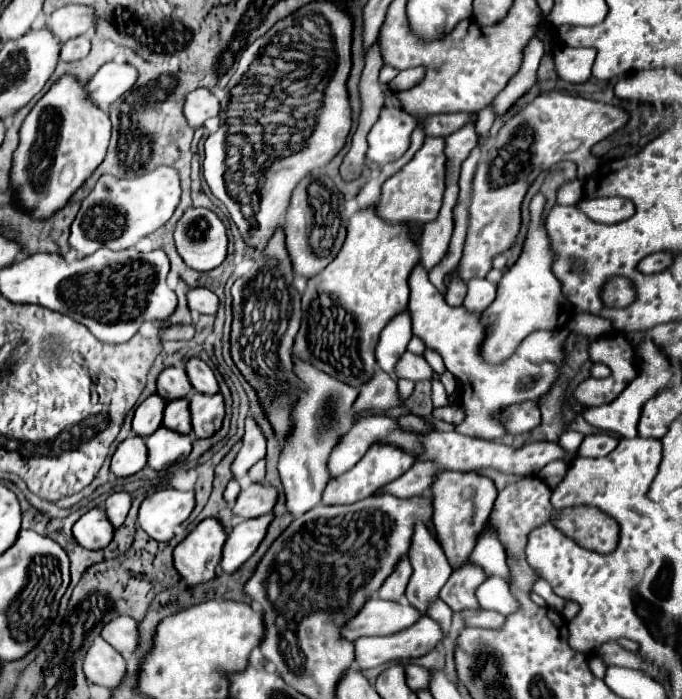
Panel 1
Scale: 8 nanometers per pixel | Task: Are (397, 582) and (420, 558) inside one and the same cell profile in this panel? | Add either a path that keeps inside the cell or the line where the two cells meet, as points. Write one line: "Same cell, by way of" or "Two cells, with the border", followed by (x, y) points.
Two cells, with the border (405, 603), (404, 596), (406, 593), (407, 585), (409, 584), (409, 579), (412, 575), (412, 567), (410, 566), (410, 561), (408, 558)

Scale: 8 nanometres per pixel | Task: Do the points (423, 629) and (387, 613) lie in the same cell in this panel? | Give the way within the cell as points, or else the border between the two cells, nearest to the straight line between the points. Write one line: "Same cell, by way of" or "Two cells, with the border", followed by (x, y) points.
Two cells, with the border (353, 642), (355, 639), (364, 636), (392, 635), (397, 631), (402, 631), (403, 629), (410, 627), (414, 622), (417, 622), (422, 616)

